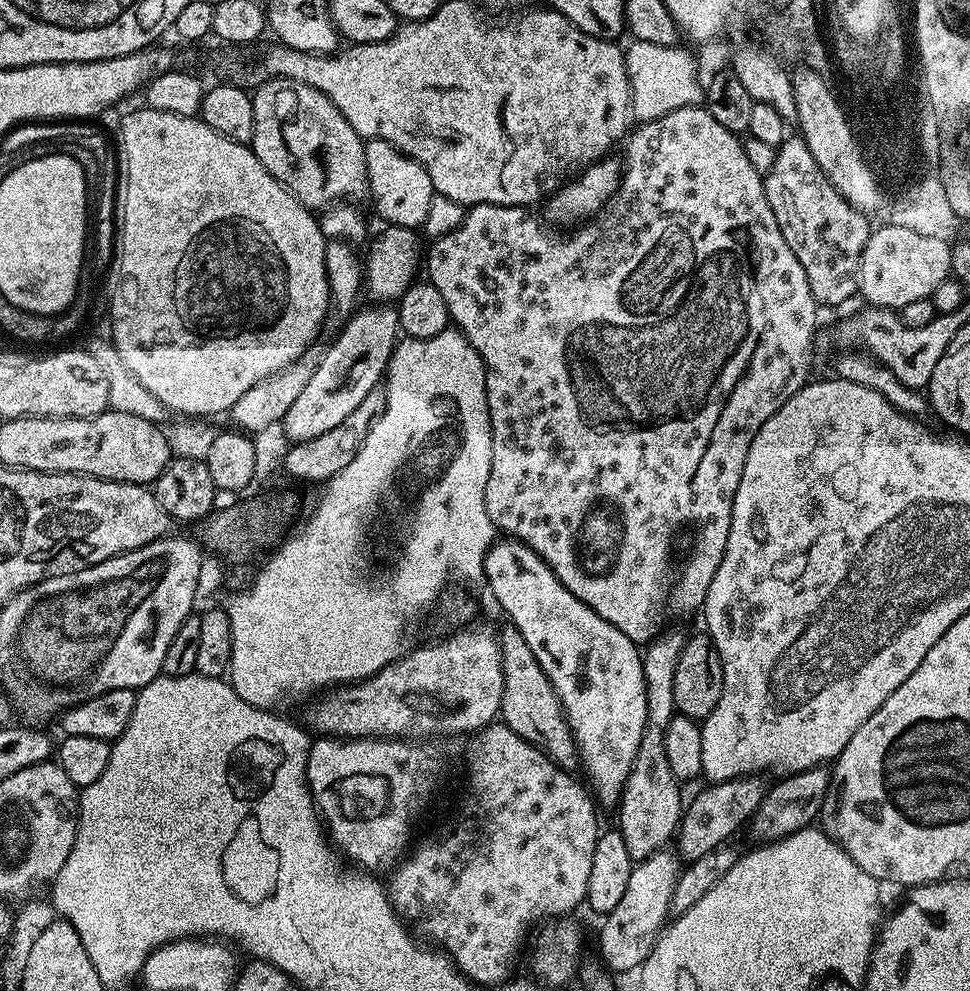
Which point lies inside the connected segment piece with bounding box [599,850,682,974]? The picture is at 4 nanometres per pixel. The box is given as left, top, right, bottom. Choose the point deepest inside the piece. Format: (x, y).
(630, 931)

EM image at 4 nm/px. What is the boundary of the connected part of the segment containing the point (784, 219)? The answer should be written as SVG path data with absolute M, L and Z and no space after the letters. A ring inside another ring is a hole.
M792 134L776 149L774 166L763 173L766 202L770 202L770 210L774 210L774 218L778 222L778 230L782 230L782 238L786 238L786 246L794 250L794 258L802 262L802 270L806 270L806 282L810 282L810 294L814 294L817 305L844 304L853 295L857 295L856 271L862 258L862 250L870 235L869 217L862 215L822 174L818 162L814 162L814 154L810 154L810 146L799 134Z

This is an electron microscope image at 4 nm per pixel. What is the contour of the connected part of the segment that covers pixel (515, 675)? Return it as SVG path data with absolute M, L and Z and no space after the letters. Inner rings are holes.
M510 622L499 629L500 653L502 654L502 706L499 719L514 734L526 738L538 750L548 755L559 768L575 769L578 764L576 743L564 717L564 708L560 705L558 694L554 694L554 686L550 686L550 678L538 666L538 658L526 646L526 638Z

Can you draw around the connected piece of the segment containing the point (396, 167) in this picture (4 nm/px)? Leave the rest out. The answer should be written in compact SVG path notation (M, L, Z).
M368 140L364 146L366 174L368 175L367 195L372 196L376 212L393 228L423 229L426 214L430 214L430 202L434 195L430 174L416 160L400 152L385 140Z

